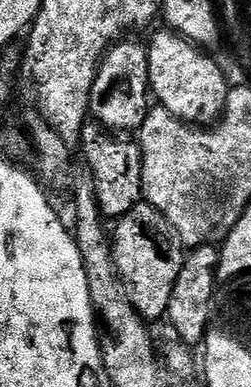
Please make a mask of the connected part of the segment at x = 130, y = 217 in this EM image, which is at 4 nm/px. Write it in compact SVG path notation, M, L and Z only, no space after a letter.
M146 204L123 214L117 219L115 226L118 227L112 230L114 271L118 274L118 281L122 283L127 300L134 305L134 310L143 320L158 318L167 313L180 267L179 259L169 258L165 248L158 243L154 218L154 207Z

